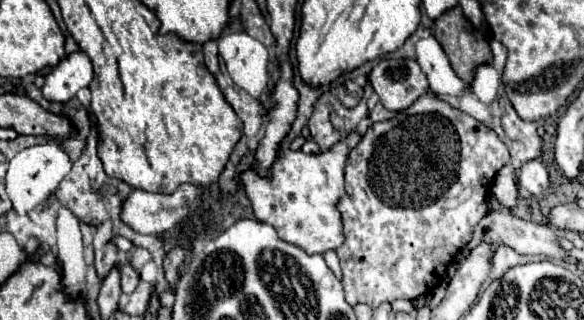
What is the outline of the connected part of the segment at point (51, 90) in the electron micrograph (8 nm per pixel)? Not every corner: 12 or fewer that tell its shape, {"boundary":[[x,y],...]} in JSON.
{"boundary":[[76,50],[48,74],[42,94],[68,102],[92,80],[92,62]]}

